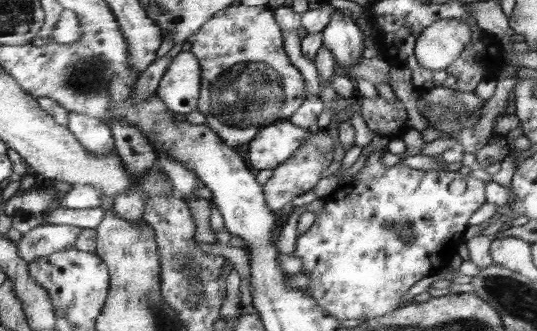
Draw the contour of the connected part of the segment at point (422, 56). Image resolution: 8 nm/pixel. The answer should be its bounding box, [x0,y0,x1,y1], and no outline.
[415,19,471,70]

